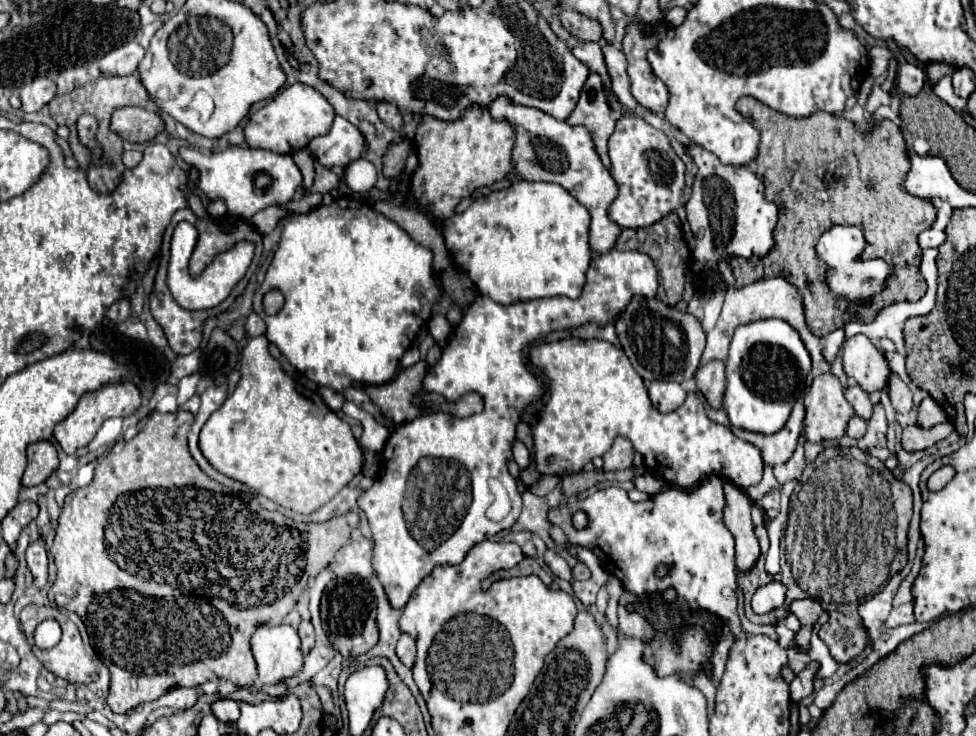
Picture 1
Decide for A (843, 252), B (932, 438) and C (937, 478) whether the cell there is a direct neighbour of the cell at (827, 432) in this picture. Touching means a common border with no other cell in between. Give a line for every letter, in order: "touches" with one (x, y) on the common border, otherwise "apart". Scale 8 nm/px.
A: apart
B: apart
C: apart

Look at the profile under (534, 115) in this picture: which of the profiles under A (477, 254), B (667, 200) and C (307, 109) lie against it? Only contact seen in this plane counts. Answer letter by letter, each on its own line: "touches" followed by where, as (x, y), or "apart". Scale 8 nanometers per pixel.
A: touches (575, 199)
B: touches (613, 200)
C: apart

